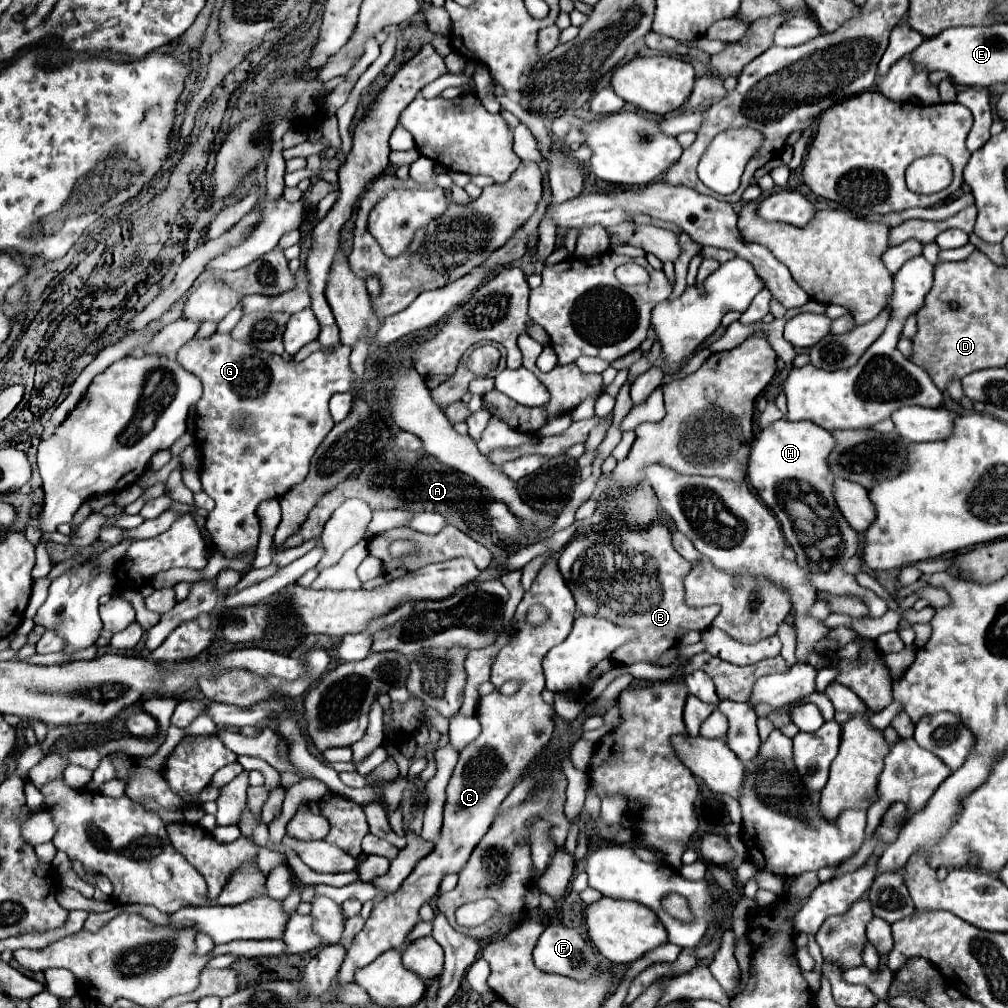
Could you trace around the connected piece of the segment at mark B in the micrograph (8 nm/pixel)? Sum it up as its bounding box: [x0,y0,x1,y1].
[557,524,719,664]

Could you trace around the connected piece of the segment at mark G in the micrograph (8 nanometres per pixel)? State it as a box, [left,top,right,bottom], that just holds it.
[177,332,353,558]

